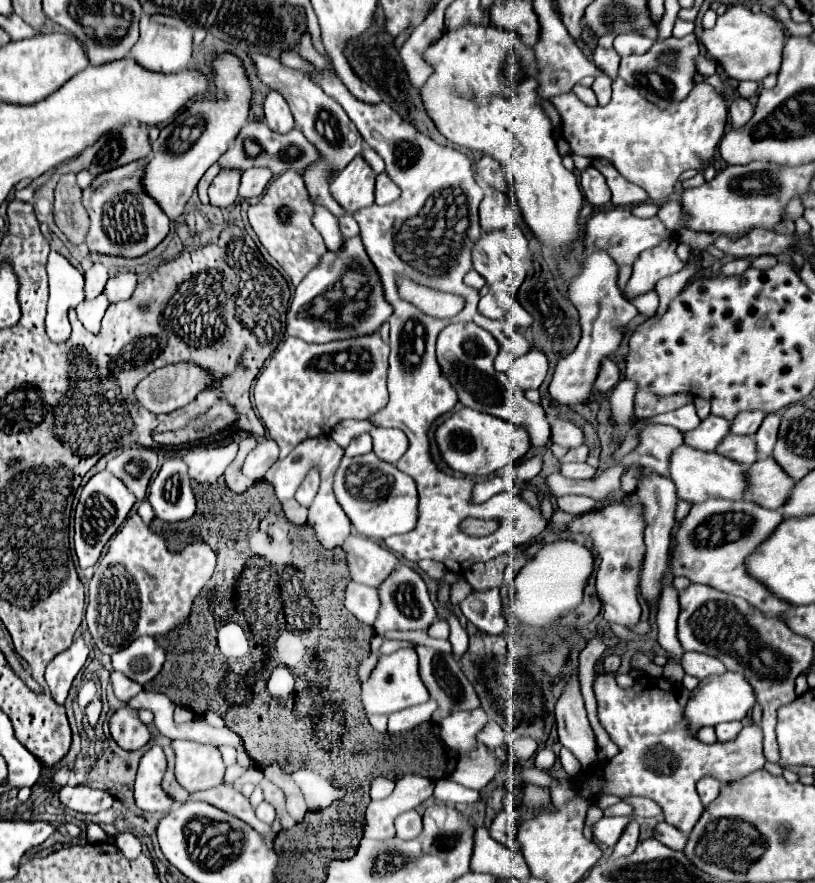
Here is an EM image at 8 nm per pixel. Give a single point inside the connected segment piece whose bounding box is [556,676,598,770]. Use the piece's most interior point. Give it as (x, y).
(575, 732)

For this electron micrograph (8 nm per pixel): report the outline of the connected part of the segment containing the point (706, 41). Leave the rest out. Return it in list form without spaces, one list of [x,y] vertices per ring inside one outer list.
[[[732,6],[722,16],[718,16],[718,22],[712,30],[704,30],[702,44],[730,78],[762,82],[768,74],[780,72],[782,50],[786,44],[786,28],[770,14],[754,14],[746,6]]]

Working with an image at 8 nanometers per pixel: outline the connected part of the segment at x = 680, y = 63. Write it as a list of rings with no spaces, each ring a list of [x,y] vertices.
[[[688,34],[684,38],[666,38],[660,42],[654,42],[654,46],[646,52],[646,54],[630,54],[624,56],[620,60],[620,70],[618,76],[630,84],[632,88],[636,88],[644,98],[652,100],[656,106],[664,108],[668,104],[680,102],[688,96],[688,92],[694,86],[694,58],[698,56],[700,48],[698,48],[698,38],[694,34]]]

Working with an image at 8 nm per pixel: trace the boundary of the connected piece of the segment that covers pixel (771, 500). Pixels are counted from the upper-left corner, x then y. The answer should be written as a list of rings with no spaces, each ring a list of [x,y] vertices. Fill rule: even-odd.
[[[772,456],[758,460],[748,468],[748,472],[750,490],[744,498],[770,510],[780,510],[796,486],[796,480],[790,478]]]

